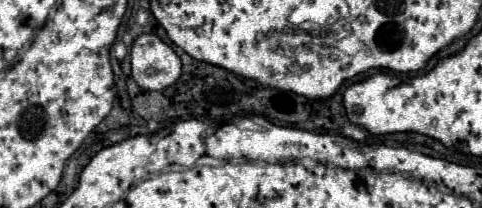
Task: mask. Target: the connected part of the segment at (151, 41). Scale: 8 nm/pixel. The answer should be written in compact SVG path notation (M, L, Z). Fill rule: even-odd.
M141 34L131 48L133 80L145 90L163 90L181 76L181 58L155 34Z

